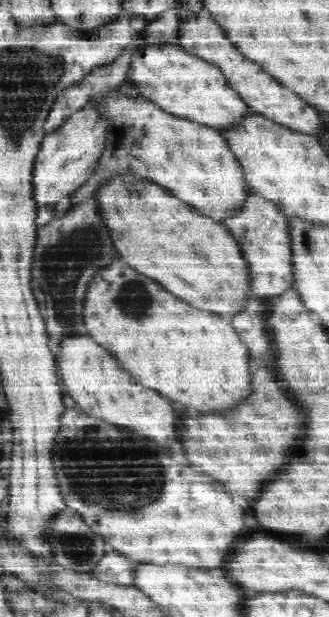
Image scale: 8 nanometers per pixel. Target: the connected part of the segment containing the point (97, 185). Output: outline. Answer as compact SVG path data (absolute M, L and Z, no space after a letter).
M108 93L97 95L95 98L103 98L104 106L107 106L108 117L112 119L107 150L104 151L103 158L100 158L94 175L74 191L72 204L88 198L89 195L94 194L116 178L141 177L154 182L157 186L164 186L166 191L188 202L190 206L194 206L194 210L198 210L200 214L210 216L222 223L235 218L244 211L244 206L248 204L253 195L252 187L247 180L243 163L231 150L226 134L222 134L221 130L176 116L176 114L168 114L166 109L146 98L134 100L128 97L110 97L108 100Z

